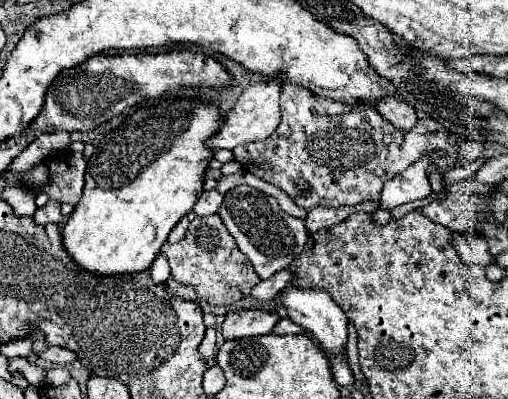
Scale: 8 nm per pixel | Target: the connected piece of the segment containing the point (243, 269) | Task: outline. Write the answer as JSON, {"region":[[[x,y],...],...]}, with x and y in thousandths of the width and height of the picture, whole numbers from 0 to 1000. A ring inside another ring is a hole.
{"region":[[[429,536],[382,546],[366,576],[366,591],[346,612],[323,612],[315,632],[335,657],[339,702],[382,717],[394,747],[406,747],[417,767],[461,762],[465,752],[488,742],[492,727],[512,707],[512,692],[500,682],[492,652],[476,642],[469,617],[461,617],[461,596],[449,591]]]}

